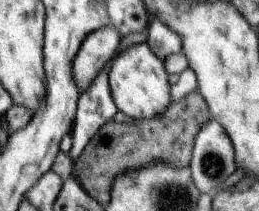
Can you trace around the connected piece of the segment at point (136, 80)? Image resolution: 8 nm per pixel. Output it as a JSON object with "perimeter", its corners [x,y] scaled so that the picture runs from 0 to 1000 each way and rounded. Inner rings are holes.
{"perimeter":[[[525,204],[448,251],[417,336],[421,412],[452,521],[517,569],[579,564],[625,540],[660,493],[660,403],[637,303],[564,204]]]}

